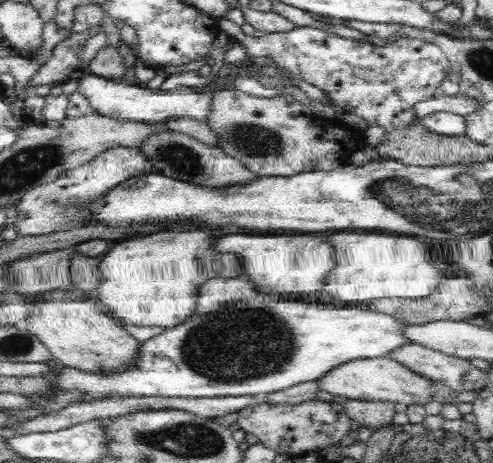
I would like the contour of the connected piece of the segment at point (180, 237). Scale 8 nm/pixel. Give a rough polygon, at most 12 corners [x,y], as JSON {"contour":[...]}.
{"contour":[[160,231],[99,262],[118,323],[172,328],[215,278],[212,236]]}

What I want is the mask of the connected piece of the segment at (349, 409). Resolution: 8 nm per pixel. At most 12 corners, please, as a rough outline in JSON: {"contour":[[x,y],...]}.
{"contour":[[348,400],[345,413],[362,427],[392,424],[393,402]]}

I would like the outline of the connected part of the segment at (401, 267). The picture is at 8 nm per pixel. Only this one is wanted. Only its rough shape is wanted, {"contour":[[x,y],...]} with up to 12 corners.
{"contour":[[333,234],[340,302],[419,299],[442,272],[412,235]]}

